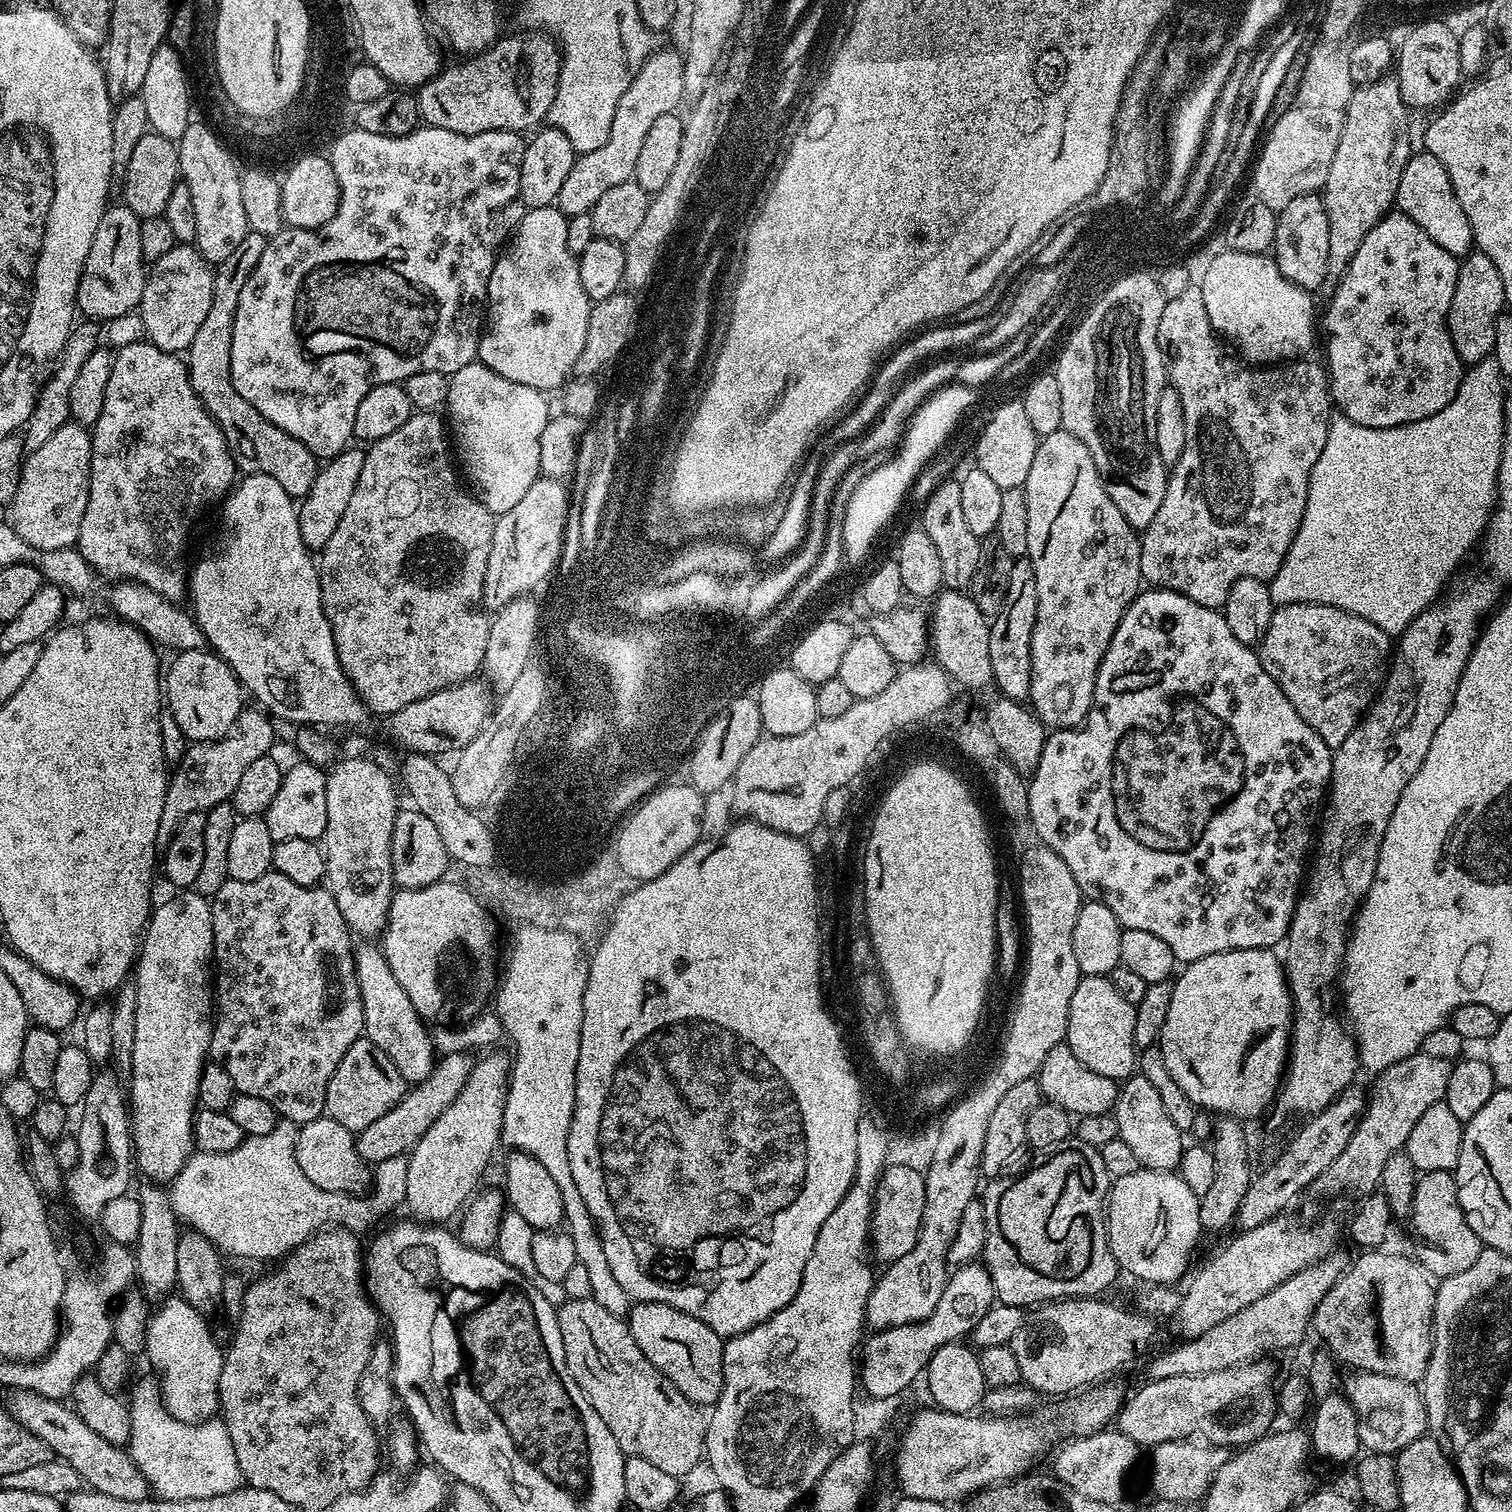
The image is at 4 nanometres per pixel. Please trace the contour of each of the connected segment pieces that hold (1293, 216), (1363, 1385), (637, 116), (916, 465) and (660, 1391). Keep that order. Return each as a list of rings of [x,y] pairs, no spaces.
[[[1314,192],[1302,194],[1291,200],[1285,208],[1279,209],[1270,252],[1278,270],[1290,283],[1298,285],[1309,294],[1315,293],[1315,288],[1323,286],[1324,280],[1329,279],[1330,258],[1330,222],[1326,218],[1323,195]]]
[[[1359,1370],[1348,1375],[1352,1376],[1345,1378],[1342,1392],[1354,1406],[1354,1414],[1358,1418],[1358,1438],[1365,1453],[1398,1454],[1410,1446],[1410,1442],[1421,1439],[1429,1431],[1424,1393],[1413,1381]]]
[[[653,51],[634,82],[630,82],[626,94],[622,94],[618,101],[618,110],[614,110],[614,122],[610,122],[610,138],[606,138],[606,146],[577,155],[566,182],[562,182],[562,190],[558,190],[555,207],[560,209],[561,214],[570,217],[591,212],[594,202],[598,202],[606,190],[635,177],[638,153],[642,150],[642,142],[650,126],[654,126],[654,118],[662,118],[662,114],[673,111],[677,107],[675,104],[684,100],[683,74],[684,58],[679,51]]]
[[[955,383],[933,392],[908,421],[907,431],[894,454],[889,455],[884,465],[878,466],[868,477],[861,479],[861,484],[854,490],[848,504],[842,508],[842,542],[844,558],[849,565],[860,564],[871,554],[876,535],[891,522],[900,503],[911,493],[916,475],[927,466],[934,453],[948,441],[948,437],[965,419],[964,411],[975,402],[976,392],[975,387]]]
[[[565,1299],[559,1305],[556,1317],[558,1330],[562,1330],[562,1350],[566,1350],[566,1366],[578,1382],[578,1386],[586,1394],[590,1406],[598,1410],[598,1418],[610,1426],[610,1434],[614,1434],[614,1442],[624,1452],[625,1457],[646,1458],[658,1466],[665,1474],[674,1474],[684,1478],[687,1472],[695,1470],[705,1459],[704,1430],[706,1427],[705,1413],[690,1398],[686,1398],[657,1370],[638,1350],[638,1342],[634,1342],[634,1334],[630,1334],[625,1317],[610,1314],[606,1306],[598,1306],[594,1299]]]

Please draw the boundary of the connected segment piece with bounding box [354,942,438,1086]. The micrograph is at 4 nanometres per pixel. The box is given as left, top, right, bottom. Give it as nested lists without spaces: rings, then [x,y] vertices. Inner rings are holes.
[[[360,942],[355,945],[356,977],[362,998],[363,1035],[378,1050],[382,1050],[398,1066],[402,1078],[409,1085],[420,1084],[433,1070],[438,1061],[438,1052],[433,1047],[433,1033],[429,1025],[421,1020],[410,994],[398,986],[390,962],[386,962],[384,949],[376,942]]]

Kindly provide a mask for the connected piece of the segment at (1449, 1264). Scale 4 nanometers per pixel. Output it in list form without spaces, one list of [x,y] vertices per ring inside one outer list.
[[[1426,1172],[1417,1179],[1410,1213],[1412,1236],[1420,1245],[1414,1251],[1415,1259],[1425,1272],[1436,1278],[1462,1274],[1478,1262],[1482,1247],[1478,1234],[1470,1230],[1458,1202],[1458,1186],[1452,1172]]]

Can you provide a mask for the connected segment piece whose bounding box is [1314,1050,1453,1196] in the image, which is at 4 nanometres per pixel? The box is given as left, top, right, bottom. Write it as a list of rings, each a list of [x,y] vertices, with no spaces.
[[[1421,1050],[1379,1073],[1375,1077],[1376,1089],[1367,1097],[1364,1117],[1358,1122],[1350,1142],[1346,1142],[1346,1150],[1316,1179],[1314,1192],[1320,1196],[1340,1196],[1343,1192],[1371,1194],[1377,1191],[1382,1168],[1390,1156],[1407,1145],[1410,1130],[1414,1130],[1418,1118],[1422,1118],[1430,1106],[1443,1101],[1452,1066],[1453,1061],[1430,1058],[1430,1054]]]

